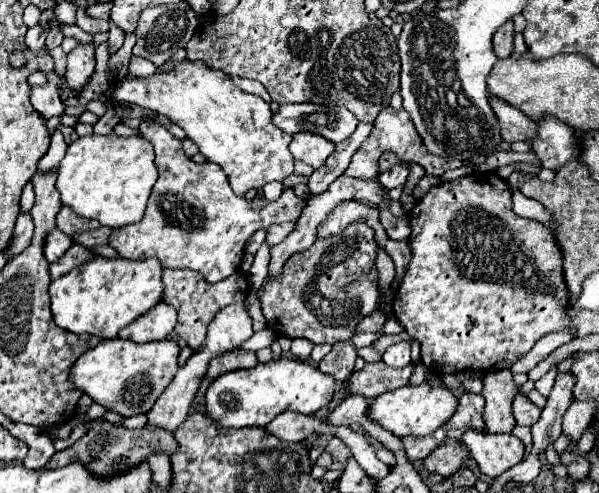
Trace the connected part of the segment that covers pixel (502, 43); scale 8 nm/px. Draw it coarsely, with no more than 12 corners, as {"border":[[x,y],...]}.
{"border":[[506,22],[494,34],[494,54],[508,58],[514,48],[514,26]]}

